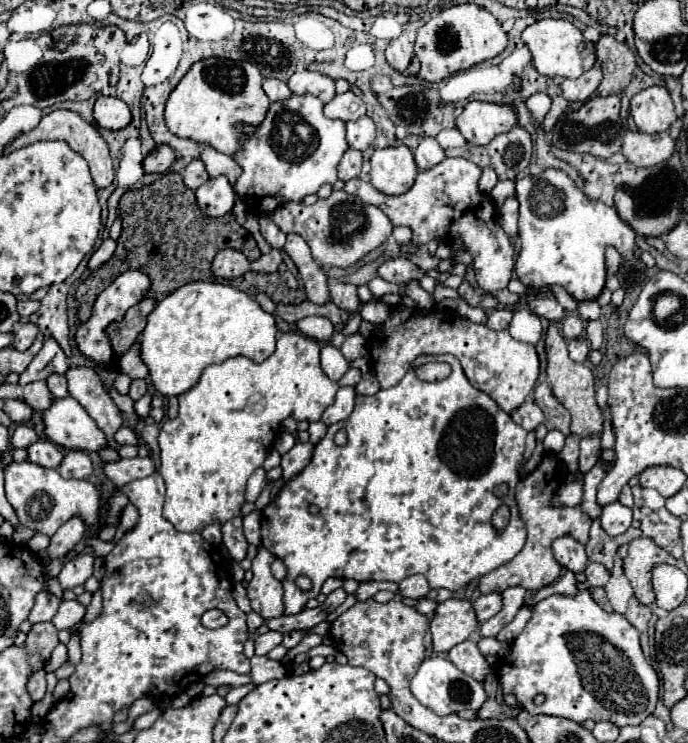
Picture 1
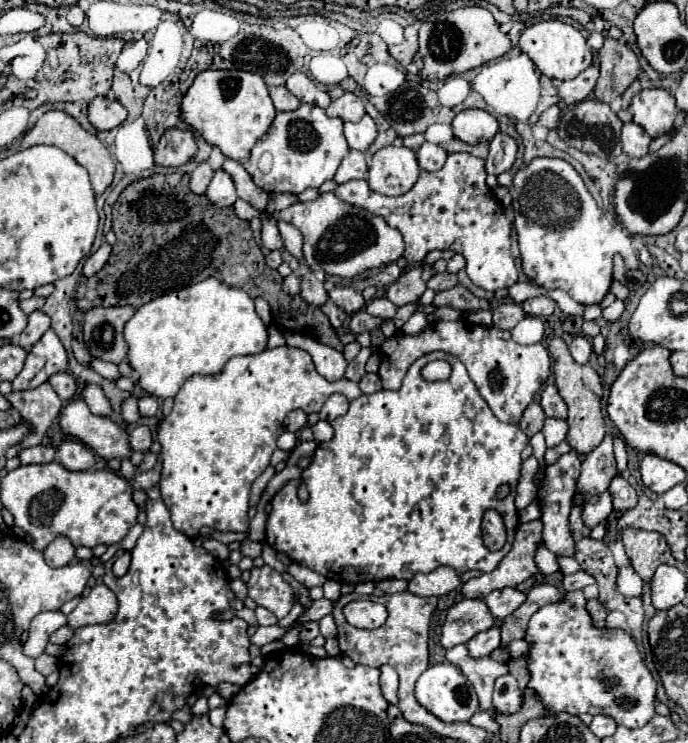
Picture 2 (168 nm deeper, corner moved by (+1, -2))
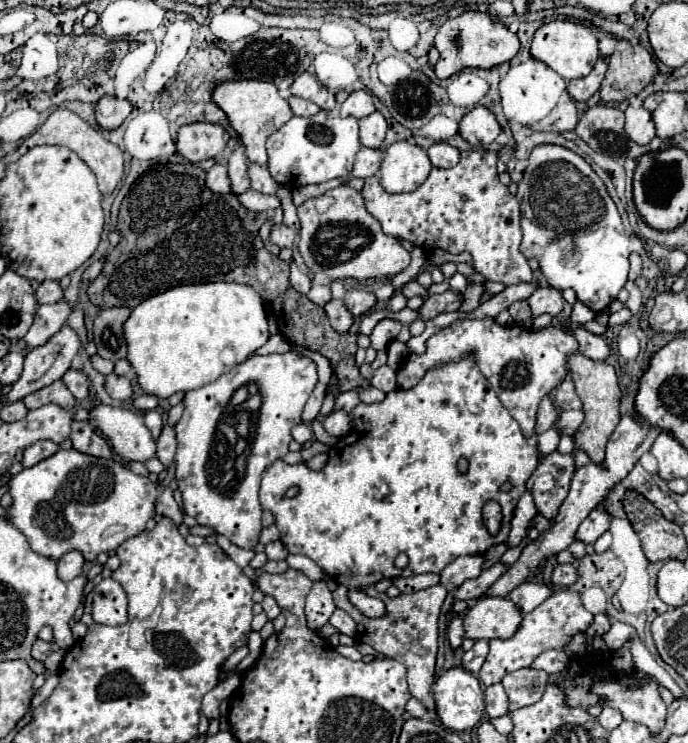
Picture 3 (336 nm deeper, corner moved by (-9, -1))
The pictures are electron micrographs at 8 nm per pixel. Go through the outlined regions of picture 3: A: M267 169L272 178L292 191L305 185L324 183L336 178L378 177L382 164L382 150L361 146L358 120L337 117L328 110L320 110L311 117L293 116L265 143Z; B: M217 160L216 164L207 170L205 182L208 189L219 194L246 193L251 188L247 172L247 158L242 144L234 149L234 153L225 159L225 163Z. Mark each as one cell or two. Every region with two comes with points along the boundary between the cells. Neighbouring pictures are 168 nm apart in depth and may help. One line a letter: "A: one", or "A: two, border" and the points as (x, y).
A: two, border (361, 146), (355, 154), (350, 176)
B: two, border (225, 162), (227, 178), (232, 193)

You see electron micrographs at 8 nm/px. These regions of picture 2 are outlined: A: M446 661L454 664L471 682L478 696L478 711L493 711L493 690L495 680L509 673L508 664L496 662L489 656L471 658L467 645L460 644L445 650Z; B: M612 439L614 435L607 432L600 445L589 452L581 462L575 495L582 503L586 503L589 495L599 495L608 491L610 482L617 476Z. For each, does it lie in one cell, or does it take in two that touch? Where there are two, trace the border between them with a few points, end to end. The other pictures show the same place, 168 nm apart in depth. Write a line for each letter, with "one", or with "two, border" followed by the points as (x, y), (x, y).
A: one
B: one

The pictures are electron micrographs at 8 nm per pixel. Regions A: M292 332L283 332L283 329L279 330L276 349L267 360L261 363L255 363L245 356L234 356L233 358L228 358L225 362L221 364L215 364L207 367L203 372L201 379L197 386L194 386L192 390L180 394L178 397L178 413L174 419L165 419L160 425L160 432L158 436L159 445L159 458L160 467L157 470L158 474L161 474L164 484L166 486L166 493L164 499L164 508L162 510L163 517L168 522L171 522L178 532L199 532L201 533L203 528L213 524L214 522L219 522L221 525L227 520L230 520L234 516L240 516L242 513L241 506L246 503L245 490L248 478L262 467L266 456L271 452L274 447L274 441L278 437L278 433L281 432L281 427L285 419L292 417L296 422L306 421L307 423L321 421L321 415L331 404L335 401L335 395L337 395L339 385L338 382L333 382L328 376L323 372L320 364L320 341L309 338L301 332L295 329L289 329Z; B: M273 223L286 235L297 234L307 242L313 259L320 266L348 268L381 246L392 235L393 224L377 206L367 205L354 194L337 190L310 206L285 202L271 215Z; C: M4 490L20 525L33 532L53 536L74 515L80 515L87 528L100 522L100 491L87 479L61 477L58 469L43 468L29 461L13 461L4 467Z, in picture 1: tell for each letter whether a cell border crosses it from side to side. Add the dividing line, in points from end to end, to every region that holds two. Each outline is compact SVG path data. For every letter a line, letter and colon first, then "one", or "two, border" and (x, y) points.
A: one
B: one
C: one

